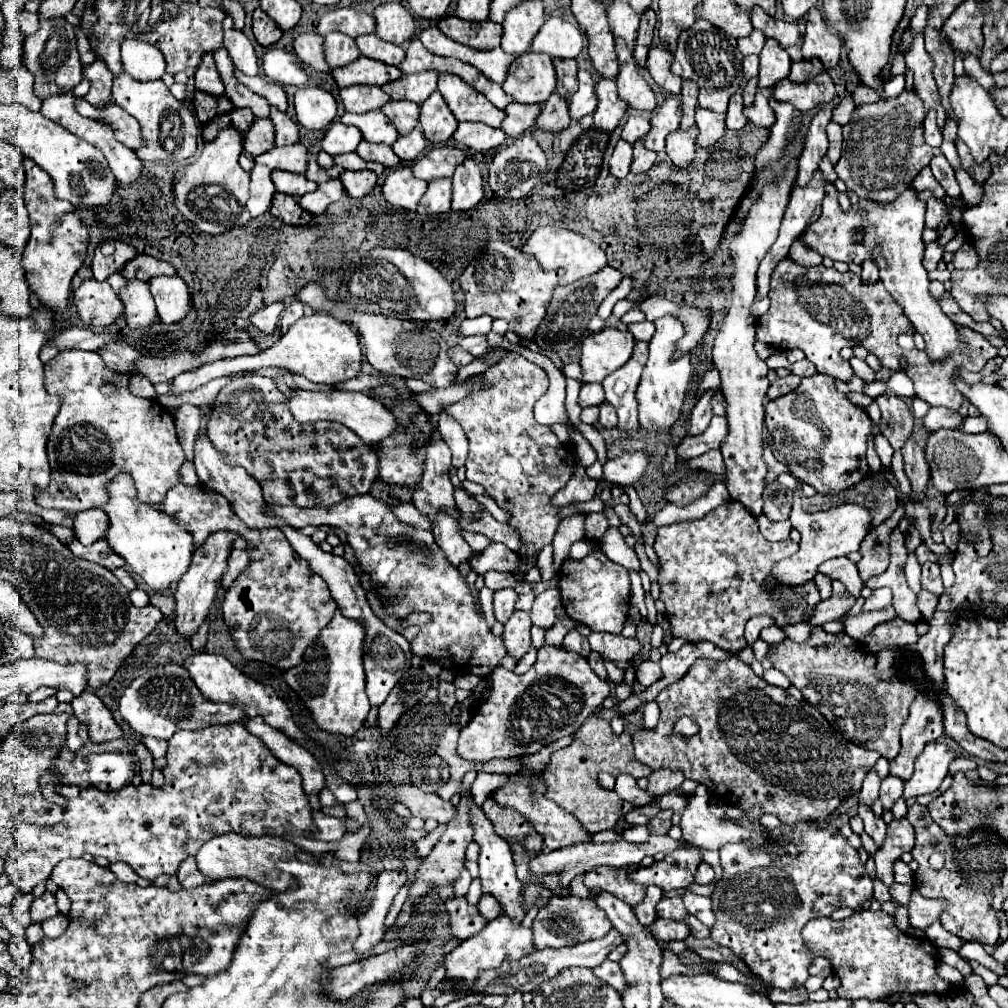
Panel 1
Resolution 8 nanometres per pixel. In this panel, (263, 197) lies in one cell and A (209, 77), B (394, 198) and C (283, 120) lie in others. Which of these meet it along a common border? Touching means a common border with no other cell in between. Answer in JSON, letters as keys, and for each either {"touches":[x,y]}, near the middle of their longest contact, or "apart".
{"A":"apart","B":"apart","C":"apart"}

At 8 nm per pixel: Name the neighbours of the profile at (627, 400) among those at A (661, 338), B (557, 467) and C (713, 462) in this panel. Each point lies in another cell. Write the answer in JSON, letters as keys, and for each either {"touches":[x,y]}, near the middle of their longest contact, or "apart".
{"A":{"touches":[638,384]},"B":"apart","C":"apart"}

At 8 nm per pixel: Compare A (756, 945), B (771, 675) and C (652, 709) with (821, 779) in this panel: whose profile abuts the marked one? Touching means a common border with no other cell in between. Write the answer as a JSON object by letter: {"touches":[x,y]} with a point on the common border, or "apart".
{"A":{"touches":[805,821]},"B":{"touches":[772,684]},"C":{"touches":[658,718]}}

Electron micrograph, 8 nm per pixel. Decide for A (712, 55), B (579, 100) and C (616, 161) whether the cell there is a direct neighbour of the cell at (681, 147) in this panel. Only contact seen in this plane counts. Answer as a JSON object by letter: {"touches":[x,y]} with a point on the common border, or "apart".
{"A":"apart","B":"apart","C":"apart"}

